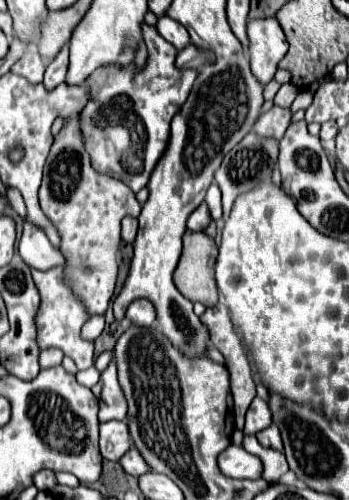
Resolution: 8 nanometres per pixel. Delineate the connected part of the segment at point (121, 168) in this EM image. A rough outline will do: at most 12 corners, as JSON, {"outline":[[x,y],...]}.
{"outline":[[143,28],[145,70],[95,74],[93,166],[147,186],[197,70]]}

